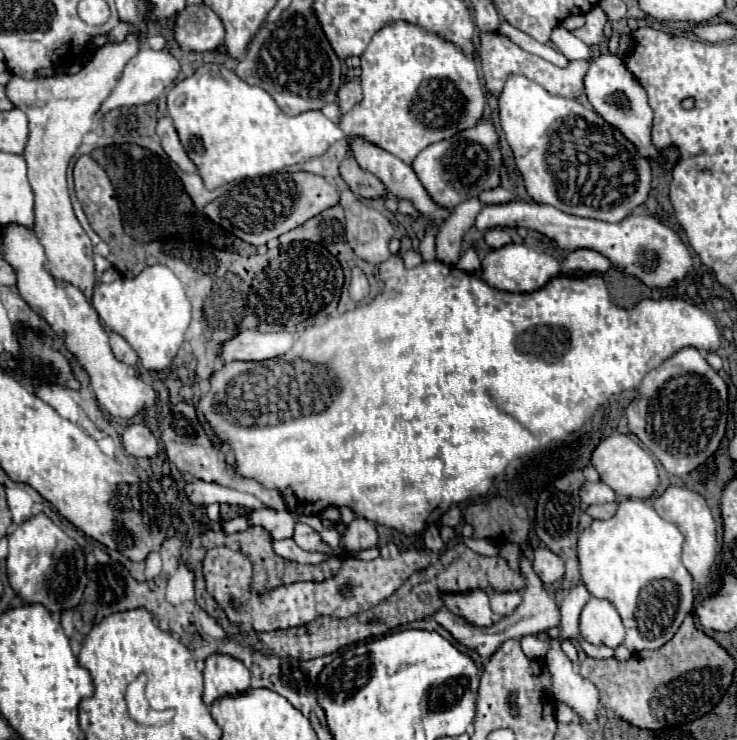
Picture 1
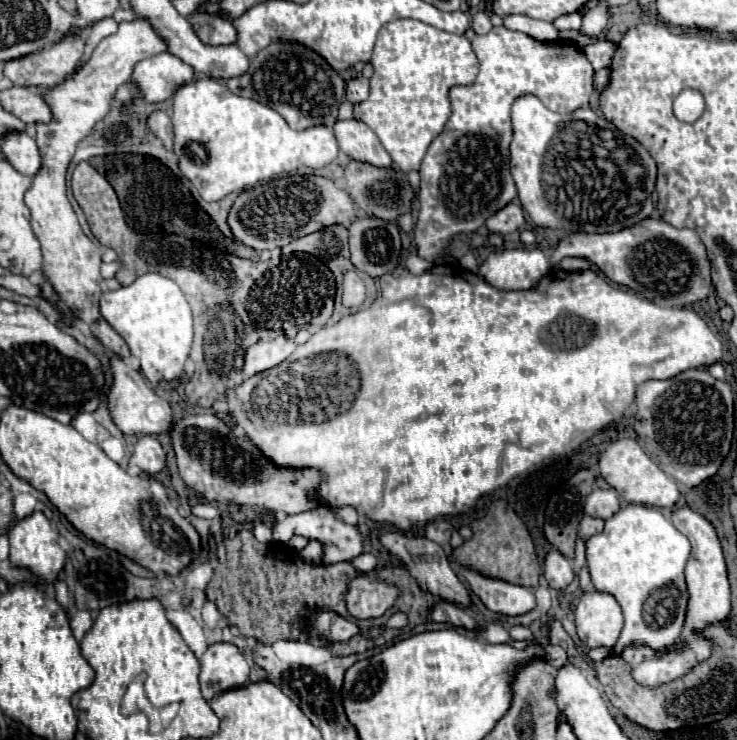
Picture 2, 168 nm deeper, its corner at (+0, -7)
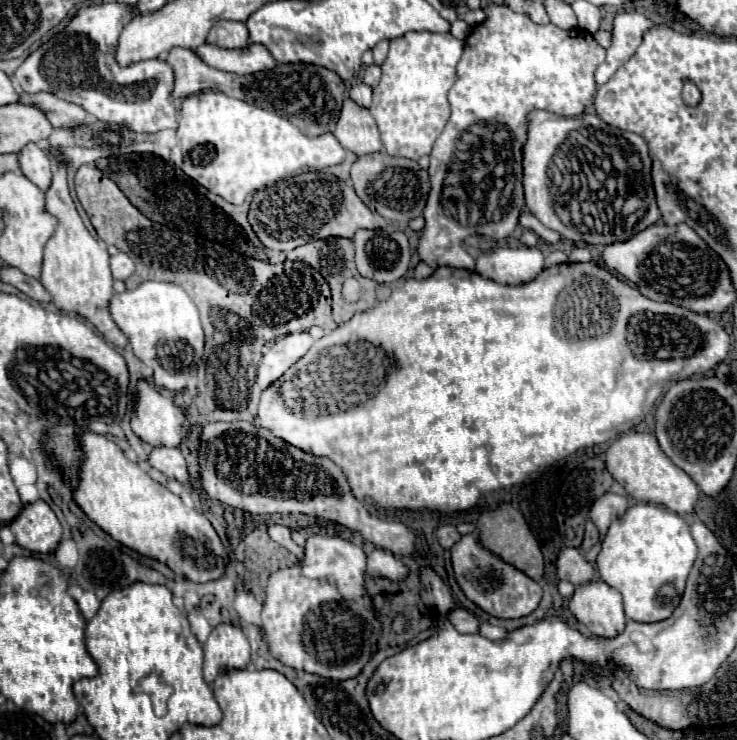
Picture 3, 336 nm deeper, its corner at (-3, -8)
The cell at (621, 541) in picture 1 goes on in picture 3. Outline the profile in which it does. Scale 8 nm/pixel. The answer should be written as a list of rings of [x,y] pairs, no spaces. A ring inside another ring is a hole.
[[[636,503],[610,525],[596,565],[602,581],[622,593],[628,619],[658,623],[668,619],[678,607],[694,559],[696,543],[688,523],[678,513],[662,505]]]

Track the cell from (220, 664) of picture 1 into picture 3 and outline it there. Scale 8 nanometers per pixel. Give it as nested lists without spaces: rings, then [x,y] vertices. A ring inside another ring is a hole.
[[[218,625],[204,643],[204,681],[210,685],[228,669],[246,669],[250,665],[250,645],[240,627]]]

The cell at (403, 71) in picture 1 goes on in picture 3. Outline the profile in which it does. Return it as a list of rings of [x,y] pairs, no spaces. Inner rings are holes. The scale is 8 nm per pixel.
[[[408,31],[390,41],[390,51],[382,65],[382,79],[374,89],[370,105],[388,155],[412,161],[430,155],[436,137],[450,117],[448,91],[458,79],[456,67],[462,53],[464,41],[456,39],[452,33]]]

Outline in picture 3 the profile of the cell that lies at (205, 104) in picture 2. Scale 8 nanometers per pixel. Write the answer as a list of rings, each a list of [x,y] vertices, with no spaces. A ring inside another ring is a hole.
[[[200,91],[182,101],[178,143],[172,149],[172,161],[188,177],[234,205],[244,203],[258,189],[298,175],[304,167],[338,165],[344,155],[344,147],[332,133],[306,137],[278,113],[232,99],[222,91]]]

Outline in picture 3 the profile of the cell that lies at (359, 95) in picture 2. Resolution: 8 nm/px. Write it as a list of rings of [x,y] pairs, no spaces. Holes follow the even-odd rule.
[[[368,65],[368,67],[366,67],[366,73],[364,73],[362,83],[364,83],[364,85],[368,85],[368,87],[376,87],[376,85],[378,85],[378,81],[380,81],[380,69],[378,69],[376,65]]]

